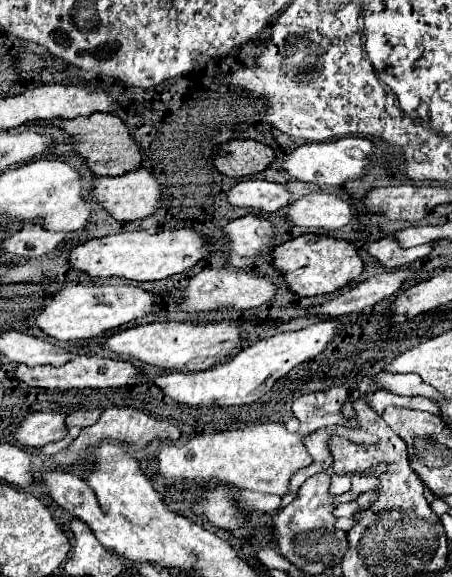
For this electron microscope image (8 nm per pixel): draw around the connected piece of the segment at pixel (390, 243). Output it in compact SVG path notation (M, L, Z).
M387 234L385 238L375 240L369 246L369 254L373 258L377 258L377 262L383 264L385 268L399 268L399 266L407 266L407 264L411 264L415 260L425 258L433 250L433 246L435 246L435 242L403 248L403 246L399 246L399 242L397 242L397 238L393 234Z

